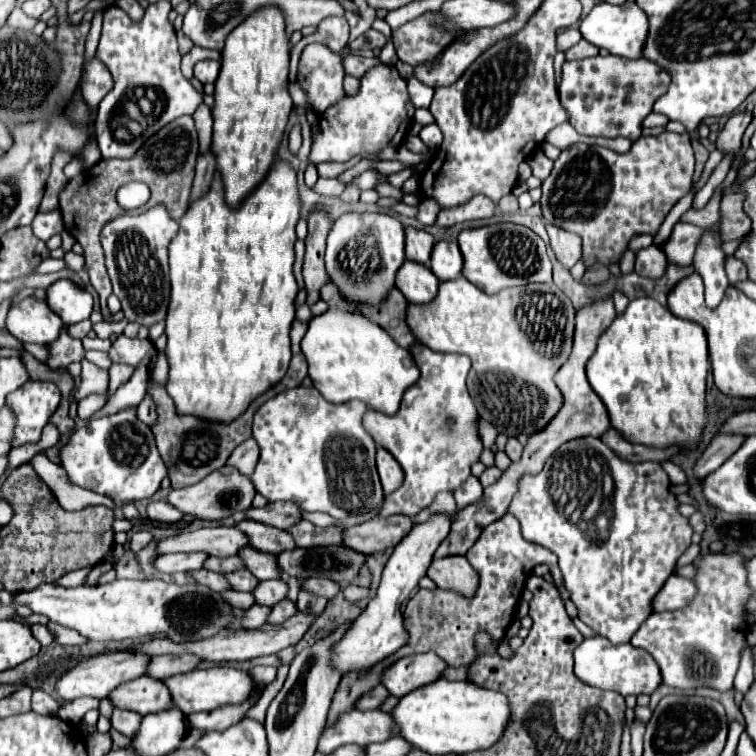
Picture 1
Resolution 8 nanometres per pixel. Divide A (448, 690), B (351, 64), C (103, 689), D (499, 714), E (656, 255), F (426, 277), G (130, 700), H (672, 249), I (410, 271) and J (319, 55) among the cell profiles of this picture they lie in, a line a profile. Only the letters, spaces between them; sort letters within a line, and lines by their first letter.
A D
B
C
E
F I
G
H
J

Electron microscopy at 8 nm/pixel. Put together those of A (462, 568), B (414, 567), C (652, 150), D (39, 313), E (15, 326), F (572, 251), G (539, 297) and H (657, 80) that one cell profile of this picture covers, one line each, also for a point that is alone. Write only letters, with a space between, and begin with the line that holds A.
A
B
C
D E
F
G
H

